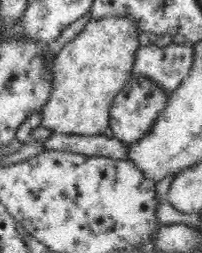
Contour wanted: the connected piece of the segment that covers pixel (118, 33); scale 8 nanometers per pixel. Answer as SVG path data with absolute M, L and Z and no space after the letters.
M107 16L99 20L91 19L83 30L61 48L55 56L52 67L52 89L44 109L41 126L57 134L77 136L99 136L109 126L109 113L117 93L132 78L135 56L139 50L138 26L128 16Z

